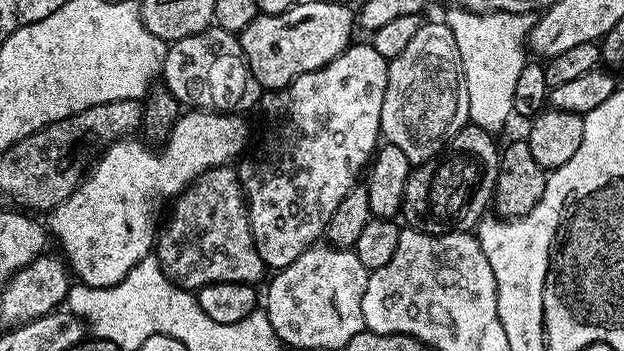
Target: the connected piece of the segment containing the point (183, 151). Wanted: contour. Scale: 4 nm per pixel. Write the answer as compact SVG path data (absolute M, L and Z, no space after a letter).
M188 110L176 121L174 130L159 150L143 139L125 138L99 153L98 159L80 181L74 194L70 194L66 202L53 208L46 220L55 243L56 240L60 243L59 251L66 257L66 263L75 279L95 288L109 288L122 282L122 278L126 278L126 274L130 274L130 270L134 270L138 262L148 260L158 239L158 225L166 205L175 201L189 183L201 176L207 168L231 165L241 155L239 152L244 147L249 147L248 124L244 120L247 119L240 114Z

